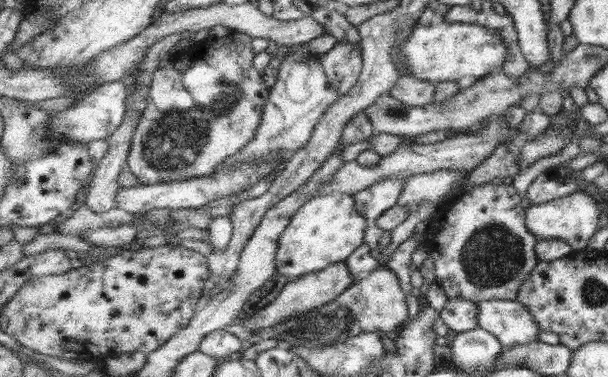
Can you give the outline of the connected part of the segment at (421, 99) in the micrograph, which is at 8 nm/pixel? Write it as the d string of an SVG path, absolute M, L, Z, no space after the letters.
M401 76L389 94L410 107L424 107L433 103L437 82L422 80L417 76Z

